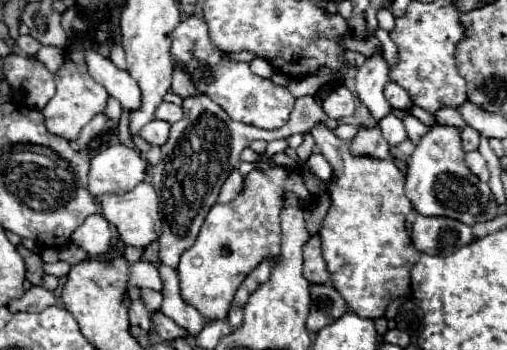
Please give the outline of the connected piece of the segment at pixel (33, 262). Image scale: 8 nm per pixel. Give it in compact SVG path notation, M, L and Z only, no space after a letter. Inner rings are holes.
M18 244L16 250L20 252L20 256L26 262L26 278L30 280L30 284L36 284L38 286L42 282L42 260L40 260L40 256L36 252L30 252L22 244Z

